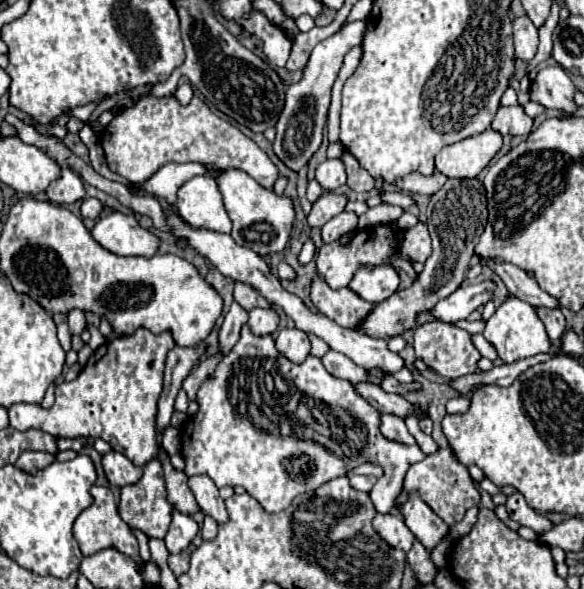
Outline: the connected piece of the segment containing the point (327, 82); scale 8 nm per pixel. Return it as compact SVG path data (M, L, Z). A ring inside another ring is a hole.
M364 21L346 23L338 33L330 35L328 39L320 41L312 55L308 65L302 71L302 79L298 83L292 83L286 91L286 105L276 125L276 139L274 139L274 151L276 155L294 171L300 171L304 163L310 161L310 157L318 151L322 143L322 133L326 125L326 115L330 107L330 91L338 77L338 71L342 67L344 55L354 47L362 45L362 37L366 31Z

